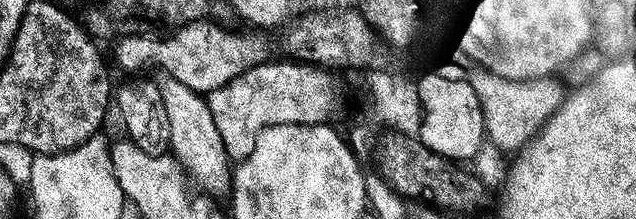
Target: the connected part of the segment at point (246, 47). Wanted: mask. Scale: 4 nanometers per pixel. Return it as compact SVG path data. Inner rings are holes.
M215 20L190 22L185 28L175 29L163 38L155 35L121 36L115 41L116 60L128 74L140 74L143 68L161 68L161 73L172 76L192 90L207 94L226 86L238 74L259 64L269 63L268 40L263 31L227 32L223 23Z

